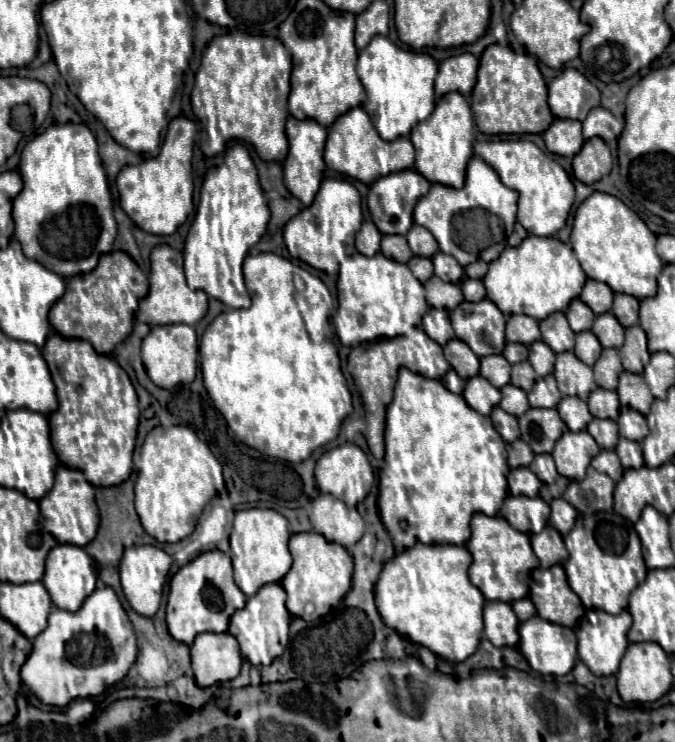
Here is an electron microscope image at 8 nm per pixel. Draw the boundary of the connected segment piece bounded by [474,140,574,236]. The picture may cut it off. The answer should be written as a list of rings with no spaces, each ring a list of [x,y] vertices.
[[[498,140],[476,142],[474,154],[484,158],[500,176],[500,180],[518,192],[518,222],[536,236],[554,236],[564,224],[574,204],[574,186],[566,170],[530,140]]]

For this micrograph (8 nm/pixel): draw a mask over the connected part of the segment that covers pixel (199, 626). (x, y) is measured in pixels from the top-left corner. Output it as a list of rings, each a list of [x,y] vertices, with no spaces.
[[[210,550],[182,566],[170,580],[166,620],[170,634],[184,644],[192,644],[200,632],[226,632],[230,616],[246,602],[242,590],[234,584],[232,562],[226,552]]]

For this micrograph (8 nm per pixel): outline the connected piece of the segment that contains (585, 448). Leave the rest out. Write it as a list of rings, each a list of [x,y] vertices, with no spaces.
[[[566,430],[556,442],[552,450],[552,458],[562,476],[580,482],[586,474],[586,468],[590,466],[592,458],[598,452],[600,452],[600,446],[586,430],[580,430],[580,432]]]

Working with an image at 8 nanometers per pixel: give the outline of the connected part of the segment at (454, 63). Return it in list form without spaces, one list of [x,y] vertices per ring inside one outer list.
[[[468,52],[440,62],[436,78],[436,94],[442,96],[448,92],[460,92],[468,96],[472,92],[472,86],[476,84],[476,70],[478,58]]]

